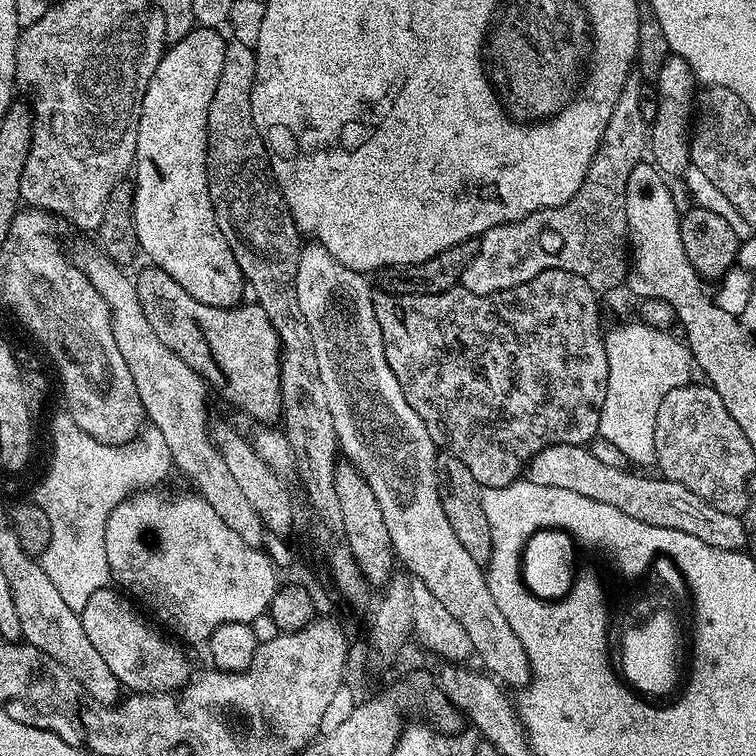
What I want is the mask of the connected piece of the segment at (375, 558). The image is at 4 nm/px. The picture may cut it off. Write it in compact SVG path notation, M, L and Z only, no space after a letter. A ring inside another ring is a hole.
M347 462L336 465L334 484L338 490L338 521L344 531L342 543L348 548L348 552L360 570L361 576L369 585L383 586L394 571L394 553L390 534L386 531L386 521L382 519L382 510L378 506L378 498L374 498L374 490L362 474ZM393 564L393 565L392 565Z

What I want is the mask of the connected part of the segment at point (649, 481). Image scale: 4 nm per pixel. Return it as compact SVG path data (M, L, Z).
M551 444L542 449L538 454L534 454L526 465L527 483L538 486L558 486L562 490L574 490L574 494L582 494L582 498L590 498L596 502L609 504L624 514L630 514L632 518L638 518L652 526L662 526L670 530L682 530L682 534L694 534L694 538L702 538L706 546L714 546L718 550L741 551L747 545L746 530L741 517L734 514L726 514L726 510L718 510L718 506L710 506L706 498L698 498L694 490L686 490L682 482L665 480L652 476L639 476L628 468L618 466L606 466L606 462L598 462L594 458L591 447L582 444Z

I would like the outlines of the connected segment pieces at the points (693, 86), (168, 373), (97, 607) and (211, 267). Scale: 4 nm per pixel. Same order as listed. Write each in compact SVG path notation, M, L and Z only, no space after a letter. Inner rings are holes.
M669 55L654 81L658 110L650 122L650 160L665 177L680 178L692 163L692 125L694 101L698 95L698 81L681 56Z
M93 248L81 254L78 267L87 274L94 290L102 294L106 306L112 309L114 340L118 342L118 350L122 350L122 358L126 358L126 366L130 366L145 417L151 427L160 431L166 446L170 446L172 462L178 472L196 486L195 491L203 500L214 506L218 518L222 518L222 522L226 522L226 526L230 526L230 530L234 530L234 534L238 534L238 538L244 542L263 545L266 529L262 518L258 518L258 510L254 510L246 494L242 494L236 479L230 475L226 458L218 454L212 441L208 404L204 401L206 381L193 368L186 366L186 362L182 362L182 358L178 358L170 346L165 346L158 334L154 334L154 326L150 326L142 310L142 302L138 302L135 279L131 275L127 276L124 273L127 271L105 256L103 251Z
M115 587L94 590L94 594L86 598L86 606L80 611L86 638L90 638L98 654L102 654L106 666L114 670L114 678L118 678L121 685L133 693L171 692L187 684L194 675L194 667L192 668L187 654L183 652L185 649L179 643L171 644L162 633L155 632L132 609L131 603L133 601Z
M193 27L192 32L186 38L175 41L165 51L164 56L158 62L158 70L154 70L154 78L150 78L150 86L144 95L142 110L138 118L138 142L136 143L136 159L134 161L134 191L132 193L132 217L140 243L139 251L149 256L155 267L166 270L190 298L198 298L198 302L206 302L206 306L218 306L219 308L235 308L245 299L246 281L238 262L234 262L234 250L230 250L230 242L222 238L222 230L218 230L218 218L214 218L214 206L210 202L210 190L208 189L208 111L210 102L214 98L214 90L218 86L218 74L222 74L222 62L226 62L226 50L229 41L224 40L225 33L215 28Z

